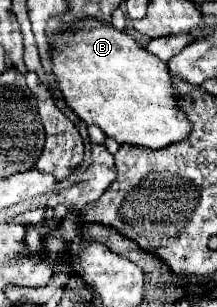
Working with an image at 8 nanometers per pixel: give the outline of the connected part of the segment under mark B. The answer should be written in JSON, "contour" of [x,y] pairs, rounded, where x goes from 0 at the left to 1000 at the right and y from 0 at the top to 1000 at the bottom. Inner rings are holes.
{"contour":[[[382,65],[355,72],[355,85],[327,85],[327,98],[290,98],[290,85],[263,91],[263,104],[226,124],[226,182],[235,182],[235,235],[309,345],[392,404],[456,410],[493,443],[530,450],[548,469],[733,489],[871,443],[880,397],[806,345],[816,313],[788,293],[770,208],[714,189],[705,176],[677,176],[677,163],[622,130],[622,117],[539,98],[521,78]]]}

